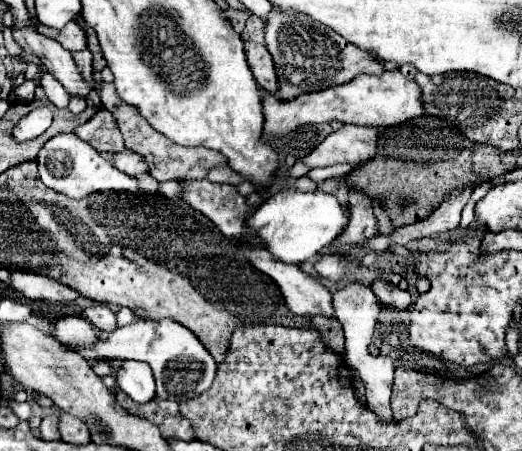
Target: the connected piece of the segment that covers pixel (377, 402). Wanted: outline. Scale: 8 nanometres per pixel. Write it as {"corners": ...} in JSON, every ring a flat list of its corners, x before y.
{"corners":[[352,282,346,284,344,288,340,288,338,292,334,292,332,296,332,306,334,306,334,318,342,324,344,328,344,336,346,336,346,364,350,364,364,388,366,388,366,406,376,412,382,420,390,422,392,420,392,410,390,410,390,392,392,392,392,382,394,382,394,366,391,358,376,358,368,352,368,344,372,340,372,334,378,326,378,314,382,310,378,298,374,296,370,284,360,284,360,282]]}

